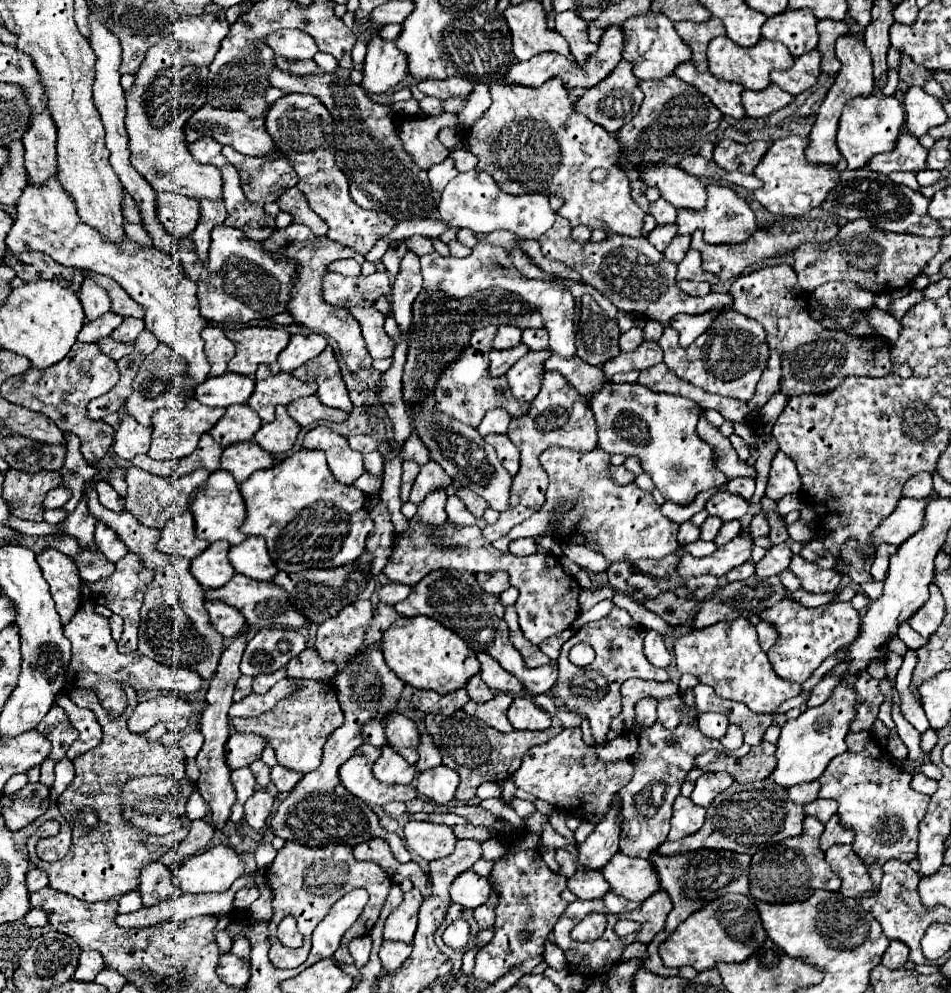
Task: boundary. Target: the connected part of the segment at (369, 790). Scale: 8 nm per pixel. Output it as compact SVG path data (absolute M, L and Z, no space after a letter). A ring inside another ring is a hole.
M360 745L358 751L340 767L342 785L368 805L384 805L390 801L412 801L418 797L412 785L386 785L376 781L372 763L380 757L380 749L372 745Z

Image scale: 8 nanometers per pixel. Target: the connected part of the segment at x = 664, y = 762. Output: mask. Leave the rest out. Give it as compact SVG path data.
M698 721L688 725L678 725L676 729L666 729L662 723L654 723L650 727L638 727L638 749L632 755L630 763L634 765L632 781L618 791L622 801L622 837L620 851L628 857L648 859L650 851L666 841L670 829L670 815L674 799L680 793L682 783L686 781L688 771L694 767L694 759L710 749L722 749L718 739L706 737L698 729Z

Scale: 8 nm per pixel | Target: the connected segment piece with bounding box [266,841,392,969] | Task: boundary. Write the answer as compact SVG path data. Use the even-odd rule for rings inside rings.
M286 841L286 845L278 851L274 863L266 871L266 879L268 879L268 885L270 885L272 893L274 893L274 901L272 901L274 915L270 919L270 943L272 943L272 947L270 947L270 961L276 967L280 967L280 969L300 967L306 961L308 953L310 953L310 947L312 947L310 937L312 937L314 927L324 919L324 915L330 911L330 907L340 897L344 897L348 891L352 891L356 887L362 887L362 889L366 889L370 893L368 905L364 907L364 911L358 917L358 921L344 933L344 937L340 941L340 947L334 953L334 959L338 963L352 963L352 955L348 953L348 943L352 939L356 939L356 937L362 937L362 935L370 933L370 929L378 921L380 909L382 909L382 905L384 905L386 897L388 897L390 885L392 885L390 877L384 873L384 869L378 863L354 859L350 845L308 847L308 845L300 845L296 841ZM286 915L294 915L296 917L298 931L304 937L302 947L290 951L290 953L288 953L288 947L284 947L278 941L278 937L276 937L276 927L278 927L278 923Z

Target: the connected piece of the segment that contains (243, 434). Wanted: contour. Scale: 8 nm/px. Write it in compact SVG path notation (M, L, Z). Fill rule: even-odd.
M232 405L226 409L224 417L212 427L210 435L222 447L250 441L254 433L260 429L260 417L248 405Z

